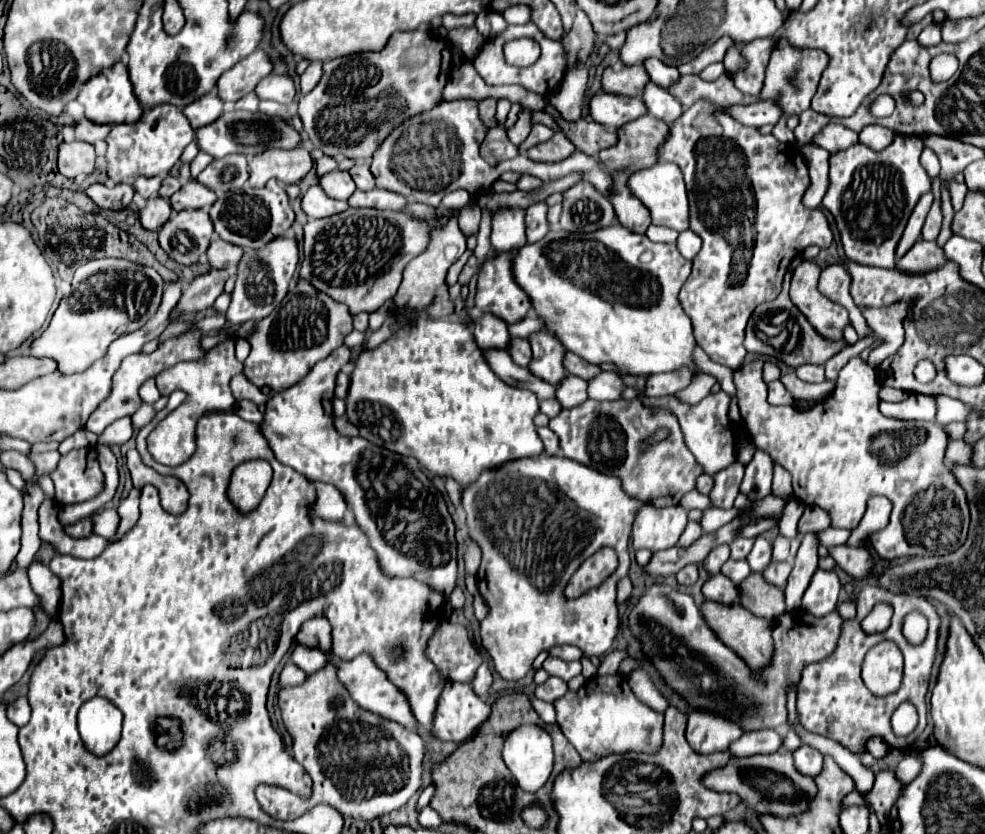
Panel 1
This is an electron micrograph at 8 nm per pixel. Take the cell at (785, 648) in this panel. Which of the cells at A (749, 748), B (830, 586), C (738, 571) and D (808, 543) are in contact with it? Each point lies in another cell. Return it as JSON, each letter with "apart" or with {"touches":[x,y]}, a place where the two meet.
{"A":{"touches":[761,729]},"B":{"touches":[816,616]},"C":"apart","D":{"touches":[792,611]}}

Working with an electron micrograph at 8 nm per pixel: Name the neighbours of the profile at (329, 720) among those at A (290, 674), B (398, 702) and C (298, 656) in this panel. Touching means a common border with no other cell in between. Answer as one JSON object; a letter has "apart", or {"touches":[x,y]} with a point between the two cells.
{"A":{"touches":[296,684]},"B":{"touches":[363,707]},"C":{"touches":[318,669]}}

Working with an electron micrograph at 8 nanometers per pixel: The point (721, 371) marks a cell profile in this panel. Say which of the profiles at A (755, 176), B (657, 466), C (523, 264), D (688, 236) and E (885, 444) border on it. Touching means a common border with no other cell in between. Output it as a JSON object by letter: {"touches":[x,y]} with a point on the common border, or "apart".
{"A":{"touches":[712,360]},"B":"apart","C":{"touches":[695,360]},"D":"apart","E":{"touches":[734,383]}}

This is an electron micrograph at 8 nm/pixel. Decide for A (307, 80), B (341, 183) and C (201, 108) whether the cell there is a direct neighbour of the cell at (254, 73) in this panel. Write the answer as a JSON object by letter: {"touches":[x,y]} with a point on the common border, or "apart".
{"A":"apart","B":"apart","C":{"touches":[219,97]}}

